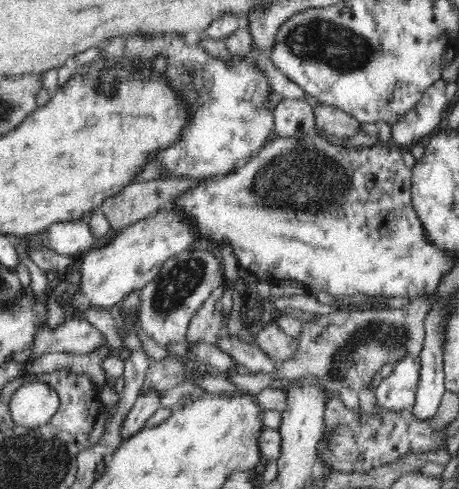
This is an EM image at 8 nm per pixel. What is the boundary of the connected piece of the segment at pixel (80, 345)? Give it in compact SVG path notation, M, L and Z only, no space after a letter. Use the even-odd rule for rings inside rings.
M80 317L64 321L56 329L44 325L36 329L29 348L31 359L26 364L48 353L86 354L98 348L104 341L101 331L92 326L88 320L80 319Z

